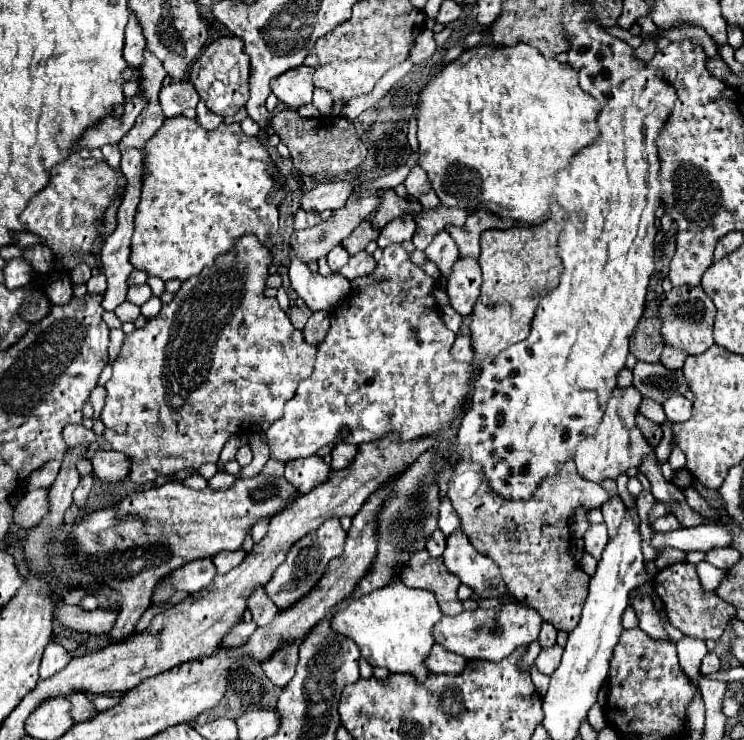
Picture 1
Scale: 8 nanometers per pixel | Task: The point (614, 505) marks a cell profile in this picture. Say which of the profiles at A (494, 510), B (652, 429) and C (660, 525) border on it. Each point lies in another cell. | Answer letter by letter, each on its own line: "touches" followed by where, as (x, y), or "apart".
A: touches (606, 502)
B: apart
C: apart

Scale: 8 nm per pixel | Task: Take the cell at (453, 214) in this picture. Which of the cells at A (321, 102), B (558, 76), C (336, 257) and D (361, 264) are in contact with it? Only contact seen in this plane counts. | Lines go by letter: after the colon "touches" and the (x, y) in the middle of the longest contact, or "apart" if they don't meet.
A: apart
B: touches (454, 207)
C: apart
D: apart

